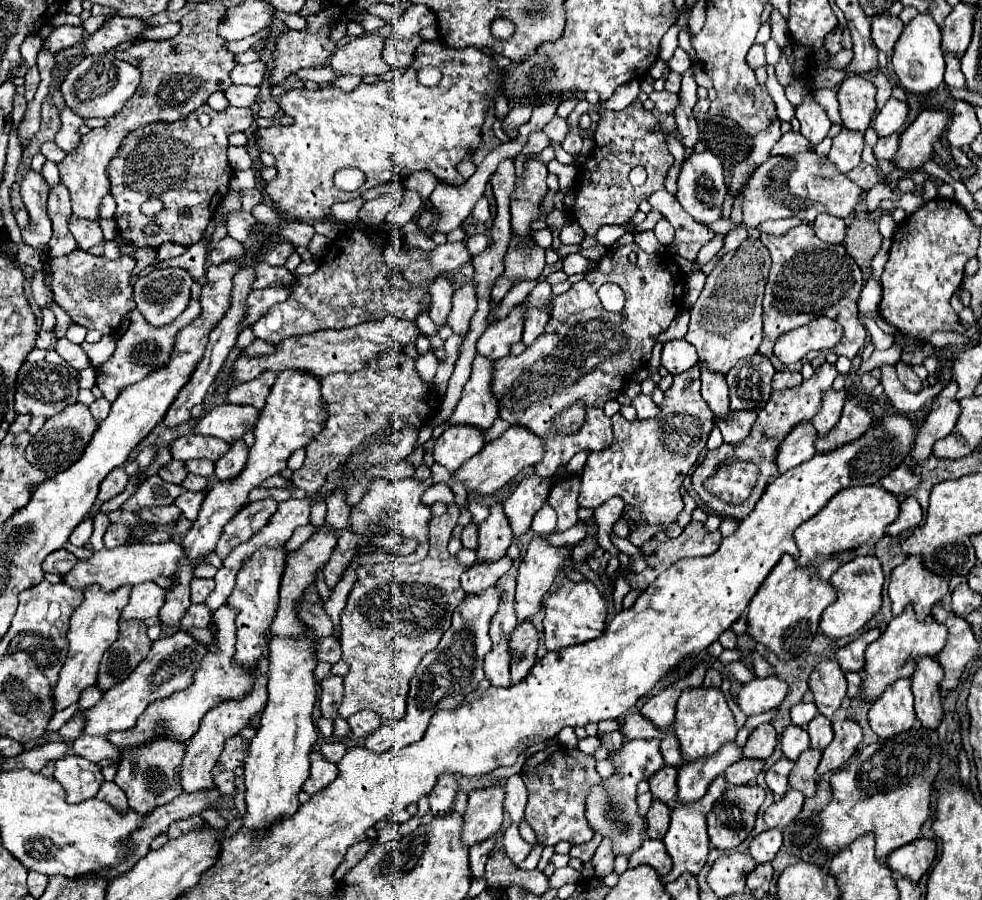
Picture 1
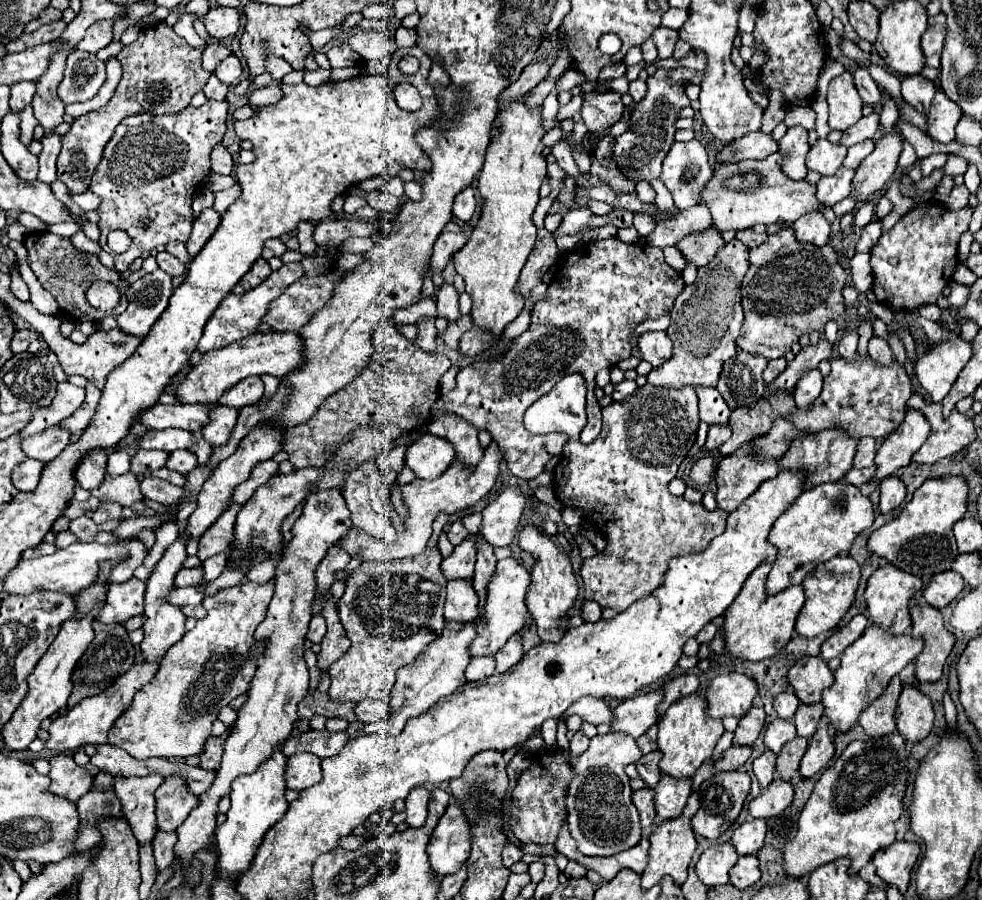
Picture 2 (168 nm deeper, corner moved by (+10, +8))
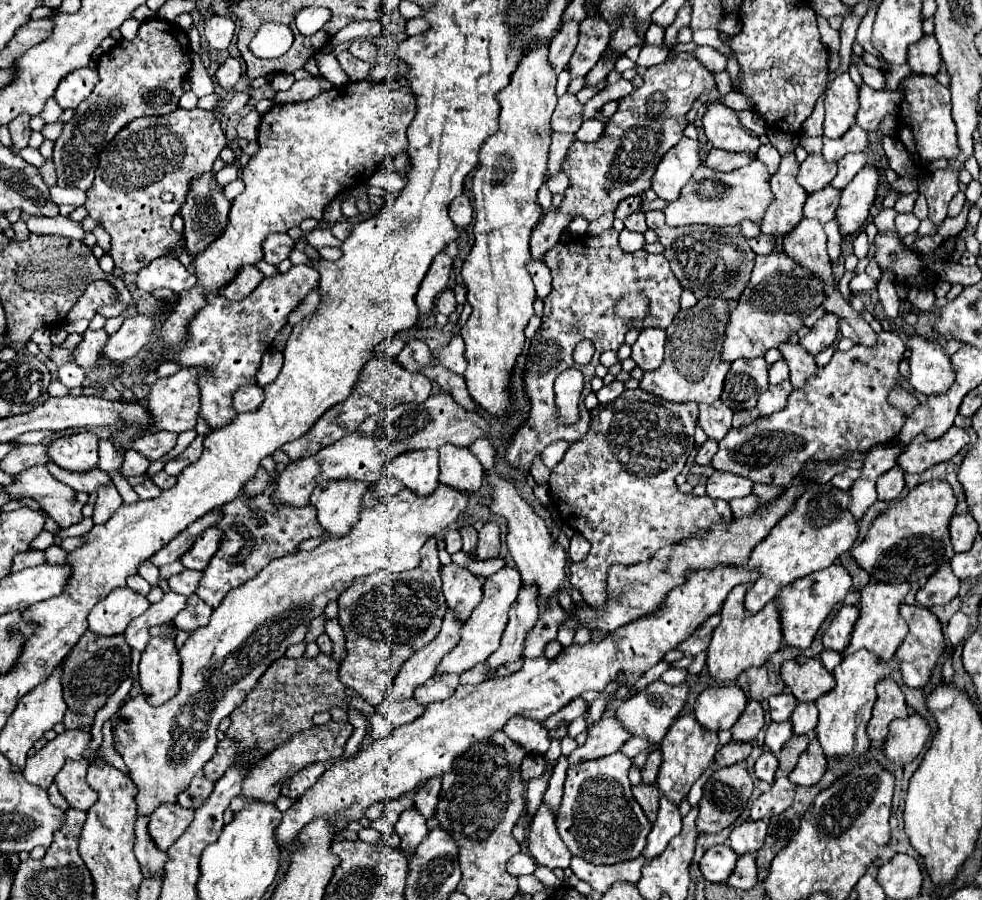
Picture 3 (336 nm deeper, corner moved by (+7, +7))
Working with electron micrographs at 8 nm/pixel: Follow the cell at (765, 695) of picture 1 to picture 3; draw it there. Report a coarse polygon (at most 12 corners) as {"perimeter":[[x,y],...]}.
{"perimeter":[[739,685],[705,689],[695,717],[709,731],[731,729],[747,705]]}

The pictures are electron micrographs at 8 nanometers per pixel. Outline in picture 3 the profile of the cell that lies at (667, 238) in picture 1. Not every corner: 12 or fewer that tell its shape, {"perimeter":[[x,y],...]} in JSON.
{"perimeter":[[641,211],[625,219],[625,227],[645,233],[647,221]]}

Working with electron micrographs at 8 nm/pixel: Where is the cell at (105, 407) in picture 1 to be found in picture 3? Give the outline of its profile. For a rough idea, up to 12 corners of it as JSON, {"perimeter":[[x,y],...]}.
{"perimeter":[[31,431],[15,439],[17,443],[41,443],[57,433]]}

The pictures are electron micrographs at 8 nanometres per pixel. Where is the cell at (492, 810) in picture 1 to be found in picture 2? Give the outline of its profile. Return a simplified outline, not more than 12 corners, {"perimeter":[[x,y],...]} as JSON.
{"perimeter":[[450,804],[432,832],[428,860],[436,878],[460,870],[470,828]]}

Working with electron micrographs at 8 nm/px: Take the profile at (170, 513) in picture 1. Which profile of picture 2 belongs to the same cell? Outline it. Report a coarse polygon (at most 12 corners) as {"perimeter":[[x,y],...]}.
{"perimeter":[[132,472],[104,476],[90,492],[98,500],[122,506],[142,502],[140,482]]}

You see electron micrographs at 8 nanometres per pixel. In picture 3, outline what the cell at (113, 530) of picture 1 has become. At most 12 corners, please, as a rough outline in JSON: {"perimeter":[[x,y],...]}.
{"perimeter":[[99,487],[93,523],[107,523],[123,499],[115,487]]}

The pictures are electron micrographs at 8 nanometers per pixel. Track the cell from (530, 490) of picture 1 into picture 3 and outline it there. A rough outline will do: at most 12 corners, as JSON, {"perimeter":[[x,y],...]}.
{"perimeter":[[485,523],[479,531],[477,559],[499,557],[501,529]]}

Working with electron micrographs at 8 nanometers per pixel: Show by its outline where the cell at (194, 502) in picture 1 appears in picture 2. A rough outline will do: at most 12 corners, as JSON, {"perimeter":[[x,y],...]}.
{"perimeter":[[154,476],[140,482],[148,500],[174,504],[182,496],[180,486]]}

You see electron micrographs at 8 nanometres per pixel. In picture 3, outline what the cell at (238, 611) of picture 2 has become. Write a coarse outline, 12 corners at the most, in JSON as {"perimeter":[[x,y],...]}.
{"perimeter":[[401,489],[349,535],[275,559],[179,649],[175,697],[113,741],[139,815],[355,577],[421,563],[471,493]]}

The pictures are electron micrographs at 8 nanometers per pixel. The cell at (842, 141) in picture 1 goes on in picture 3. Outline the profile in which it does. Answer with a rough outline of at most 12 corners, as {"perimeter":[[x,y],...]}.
{"perimeter":[[813,153],[801,163],[797,181],[807,193],[829,185],[837,163]]}

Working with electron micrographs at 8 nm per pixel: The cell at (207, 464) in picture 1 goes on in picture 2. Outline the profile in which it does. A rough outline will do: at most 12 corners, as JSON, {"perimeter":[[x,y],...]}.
{"perimeter":[[176,450],[168,456],[168,470],[186,474],[198,466],[196,454]]}

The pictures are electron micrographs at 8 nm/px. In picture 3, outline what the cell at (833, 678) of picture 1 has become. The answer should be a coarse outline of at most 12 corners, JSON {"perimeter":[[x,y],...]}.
{"perimeter":[[817,657],[785,661],[781,677],[797,701],[815,701],[835,685]]}

